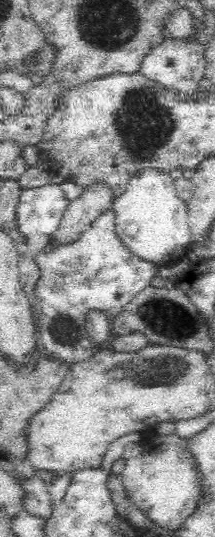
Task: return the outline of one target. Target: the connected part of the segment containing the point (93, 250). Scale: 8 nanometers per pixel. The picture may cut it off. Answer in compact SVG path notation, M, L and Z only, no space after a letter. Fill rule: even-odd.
M112 210L100 214L96 220L84 232L81 232L75 241L69 243L49 242L36 254L36 263L40 270L36 284L33 286L33 306L35 306L35 318L39 326L39 342L41 349L55 360L68 363L75 362L92 356L93 346L87 335L88 326L85 317L88 312L97 310L103 312L109 320L122 312L136 294L148 288L152 278L158 272L159 264L138 258L118 237L115 231L115 214Z

